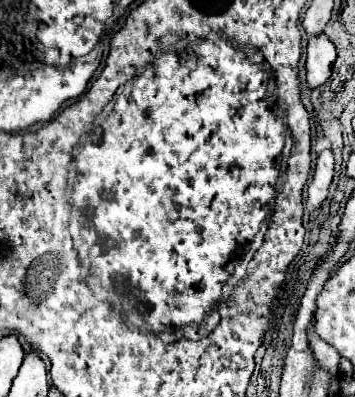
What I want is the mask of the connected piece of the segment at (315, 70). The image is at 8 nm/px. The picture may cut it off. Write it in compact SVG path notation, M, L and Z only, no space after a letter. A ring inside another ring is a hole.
M326 34L320 36L310 36L308 38L308 48L306 48L306 80L310 88L322 86L330 74L332 74L332 64L336 60L336 48L330 42Z

